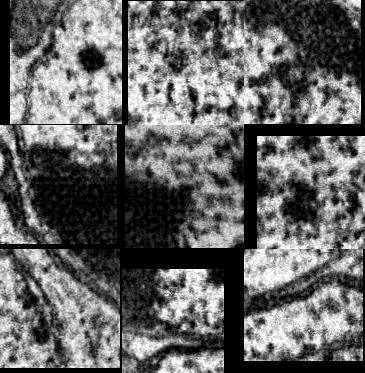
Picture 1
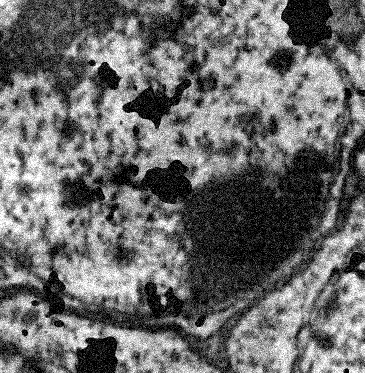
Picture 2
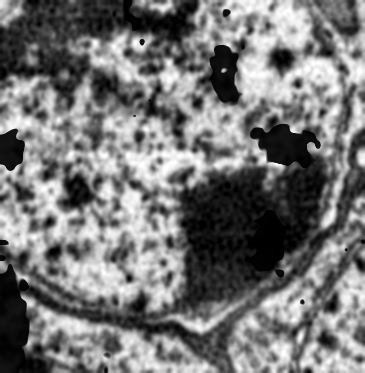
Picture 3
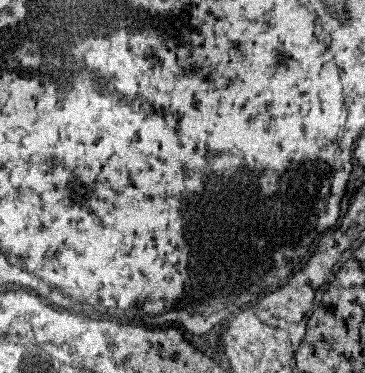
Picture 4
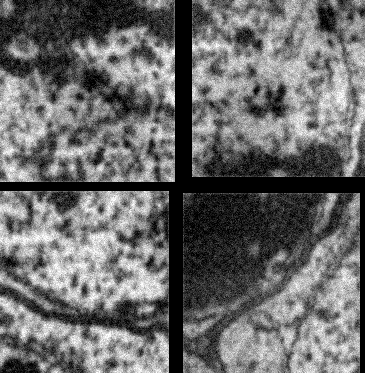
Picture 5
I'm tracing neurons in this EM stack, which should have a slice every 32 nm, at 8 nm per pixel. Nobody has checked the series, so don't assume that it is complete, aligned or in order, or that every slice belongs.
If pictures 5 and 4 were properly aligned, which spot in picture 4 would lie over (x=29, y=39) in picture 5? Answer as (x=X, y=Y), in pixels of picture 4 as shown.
(x=37, y=44)

